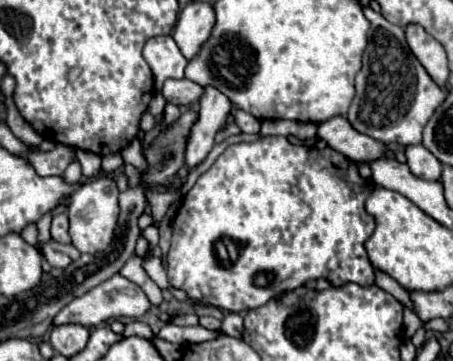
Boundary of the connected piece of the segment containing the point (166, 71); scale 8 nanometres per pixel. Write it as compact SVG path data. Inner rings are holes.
M171 36L149 38L143 48L143 58L153 72L155 88L161 86L167 78L183 78L187 60L183 58L183 54L179 54L179 48L175 46L175 40Z

